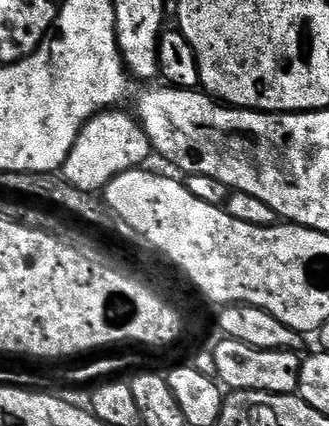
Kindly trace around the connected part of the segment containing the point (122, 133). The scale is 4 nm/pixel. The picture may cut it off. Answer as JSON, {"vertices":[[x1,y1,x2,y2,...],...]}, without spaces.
{"vertices":[[107,109,101,111,99,115,93,115,84,126,82,131,76,137,76,145,68,153,66,163,60,168,60,174,63,179,67,179,76,189,84,189,95,193,101,192,116,177,124,171,133,171,141,168,142,163,149,155,152,155,150,139,142,132,142,124,138,122,133,114,130,115,123,109]]}

